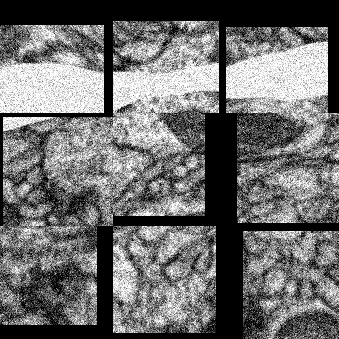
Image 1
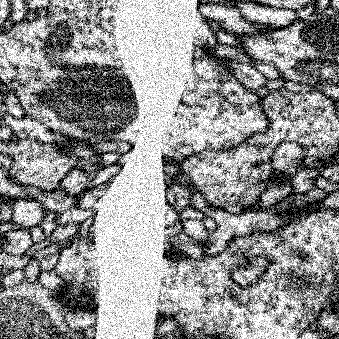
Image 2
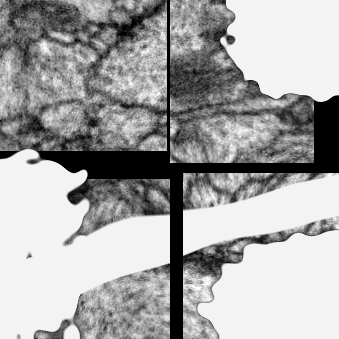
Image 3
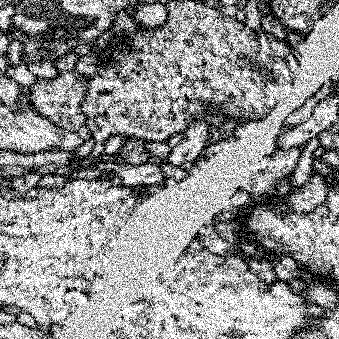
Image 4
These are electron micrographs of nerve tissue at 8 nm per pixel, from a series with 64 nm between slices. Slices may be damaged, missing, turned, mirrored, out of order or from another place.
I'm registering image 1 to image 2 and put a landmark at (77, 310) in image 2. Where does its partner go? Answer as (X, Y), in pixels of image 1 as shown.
(251, 337)

